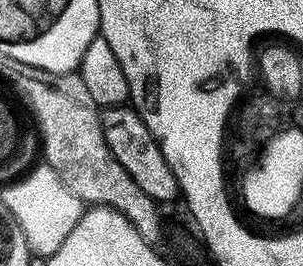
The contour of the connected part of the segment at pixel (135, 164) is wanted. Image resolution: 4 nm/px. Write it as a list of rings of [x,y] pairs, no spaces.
[[[126,103],[110,109],[101,109],[99,116],[103,127],[103,139],[107,139],[107,147],[111,147],[111,155],[115,155],[115,159],[119,159],[119,167],[123,167],[123,171],[127,171],[131,179],[135,179],[139,191],[143,191],[151,200],[158,203],[178,200],[179,190],[175,175],[171,167],[167,167],[167,159],[163,159],[163,151],[155,135],[147,131],[147,123],[143,123],[143,119],[132,104]]]

